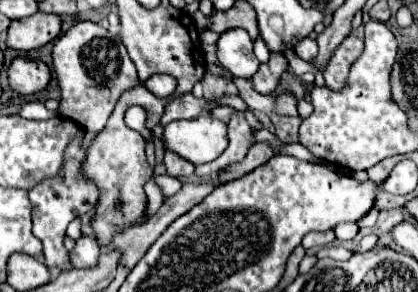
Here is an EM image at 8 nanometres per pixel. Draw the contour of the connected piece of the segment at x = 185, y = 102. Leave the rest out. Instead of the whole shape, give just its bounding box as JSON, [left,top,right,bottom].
[160,94,208,124]

